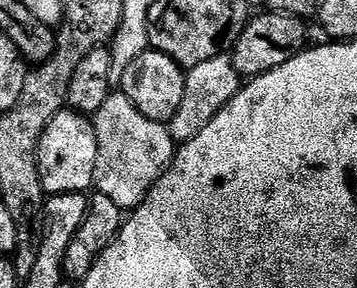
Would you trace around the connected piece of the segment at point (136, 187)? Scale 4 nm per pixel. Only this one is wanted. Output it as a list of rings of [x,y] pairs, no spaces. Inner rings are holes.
[[[123,93],[109,94],[107,101],[103,101],[101,108],[92,116],[91,122],[97,134],[97,160],[93,178],[96,190],[103,197],[111,197],[111,201],[115,201],[122,212],[132,212],[133,208],[145,200],[147,193],[172,163],[175,154],[173,135],[166,124],[143,117],[143,113],[139,113],[139,109],[135,109],[133,102]]]

